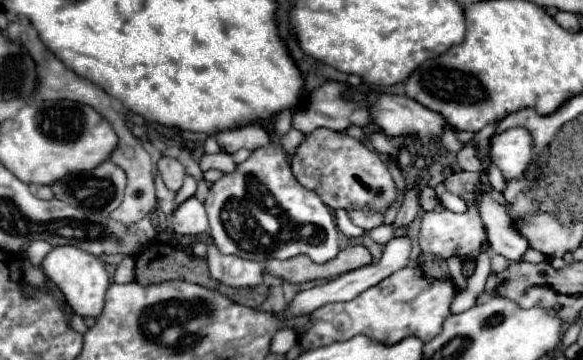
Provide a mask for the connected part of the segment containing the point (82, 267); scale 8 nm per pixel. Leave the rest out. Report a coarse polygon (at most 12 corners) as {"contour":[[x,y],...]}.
{"contour":[[54,247],[42,271],[80,317],[98,317],[110,277],[98,257]]}

